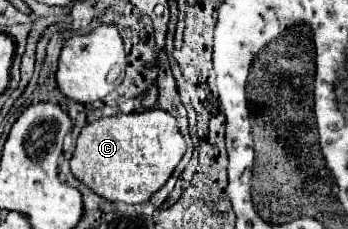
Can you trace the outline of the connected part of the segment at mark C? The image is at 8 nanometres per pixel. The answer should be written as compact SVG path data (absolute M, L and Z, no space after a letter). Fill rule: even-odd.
M160 109L130 115L118 113L88 123L82 129L70 169L78 181L108 201L142 203L170 179L184 153L184 137L170 113Z

